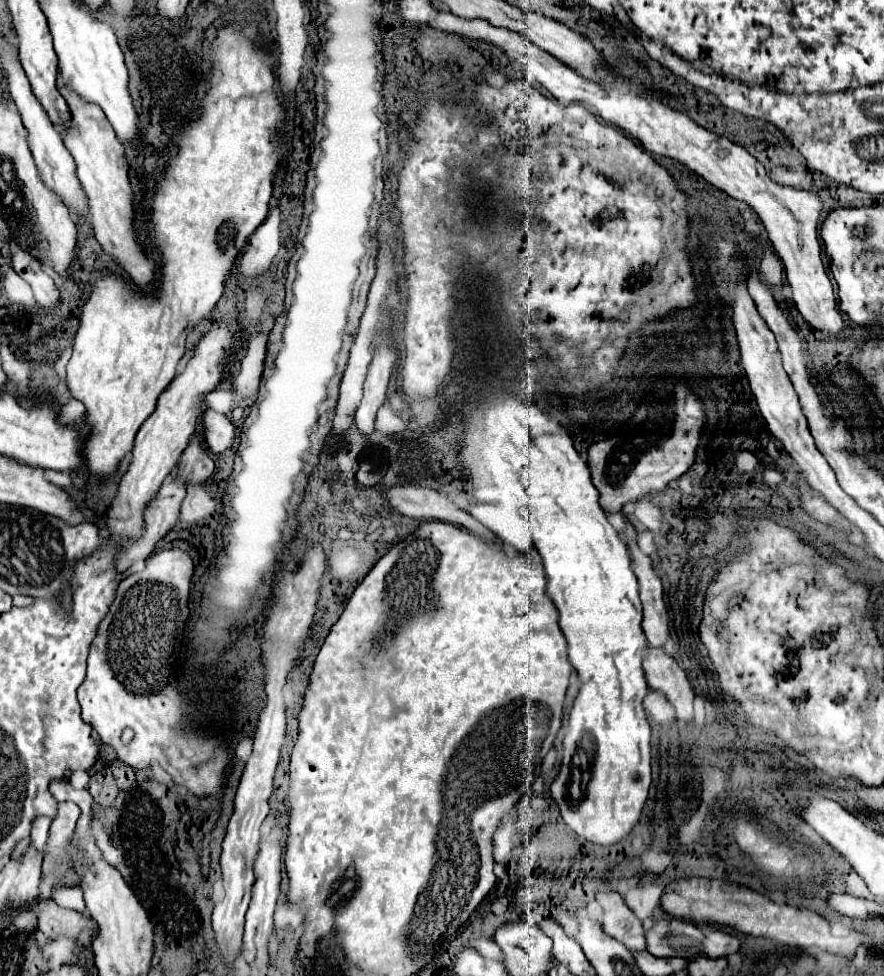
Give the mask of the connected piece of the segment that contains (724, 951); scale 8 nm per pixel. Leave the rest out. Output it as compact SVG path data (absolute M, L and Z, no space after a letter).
M723 931L709 933L705 943L703 943L703 953L711 959L727 957L727 955L737 953L737 951L739 951L739 939L731 933L723 933Z

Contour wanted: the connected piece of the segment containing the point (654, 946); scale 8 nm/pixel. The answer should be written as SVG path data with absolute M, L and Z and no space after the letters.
M665 917L647 933L647 951L655 957L695 957L701 953L705 931L691 921Z

